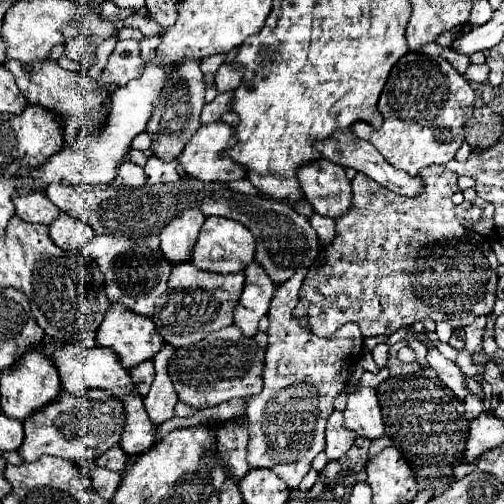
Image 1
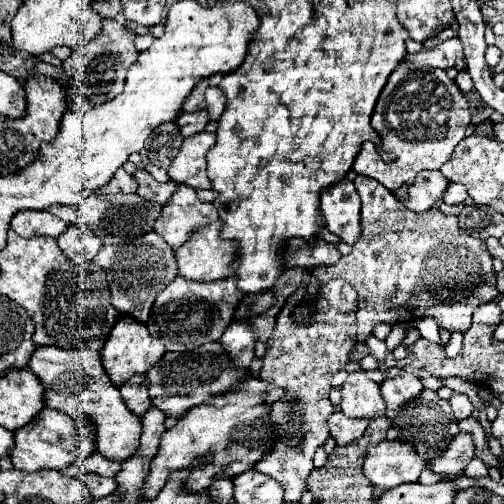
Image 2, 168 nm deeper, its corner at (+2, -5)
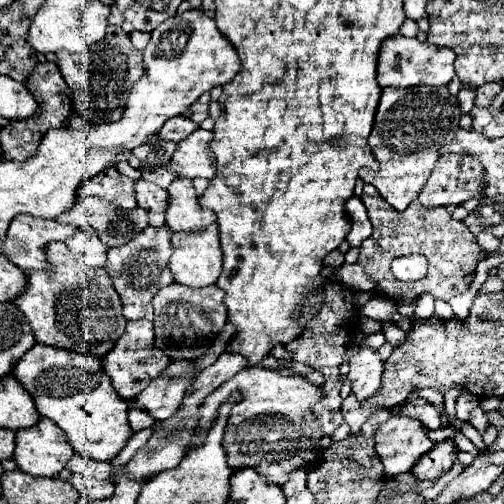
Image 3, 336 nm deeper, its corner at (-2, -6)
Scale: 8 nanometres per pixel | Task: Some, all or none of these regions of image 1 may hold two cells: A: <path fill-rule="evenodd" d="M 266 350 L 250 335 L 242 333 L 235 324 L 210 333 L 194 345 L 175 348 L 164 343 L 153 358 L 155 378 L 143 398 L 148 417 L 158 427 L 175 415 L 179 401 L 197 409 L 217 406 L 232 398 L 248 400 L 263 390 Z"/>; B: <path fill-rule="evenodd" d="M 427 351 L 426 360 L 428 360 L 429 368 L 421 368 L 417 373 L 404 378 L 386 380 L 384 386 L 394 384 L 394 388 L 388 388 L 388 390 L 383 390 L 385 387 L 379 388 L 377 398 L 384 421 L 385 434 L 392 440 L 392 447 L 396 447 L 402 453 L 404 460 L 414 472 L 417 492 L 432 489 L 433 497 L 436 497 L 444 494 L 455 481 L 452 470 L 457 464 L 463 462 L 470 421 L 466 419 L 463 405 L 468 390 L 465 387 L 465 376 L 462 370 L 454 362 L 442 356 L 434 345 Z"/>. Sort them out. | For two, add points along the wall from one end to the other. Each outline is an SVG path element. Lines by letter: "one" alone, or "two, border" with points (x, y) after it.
A: two, border (176, 349), (169, 359), (167, 369), (179, 400)
B: two, border (430, 366), (441, 383), (462, 401)

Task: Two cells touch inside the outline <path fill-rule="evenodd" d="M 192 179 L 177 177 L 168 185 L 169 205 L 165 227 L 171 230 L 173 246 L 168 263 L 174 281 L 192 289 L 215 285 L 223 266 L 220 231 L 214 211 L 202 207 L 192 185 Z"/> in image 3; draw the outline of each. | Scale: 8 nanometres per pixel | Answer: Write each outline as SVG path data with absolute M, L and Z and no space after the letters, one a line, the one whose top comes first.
M177 177L168 185L169 205L165 227L175 232L199 232L217 220L214 211L202 207L192 179Z
M213 222L199 232L171 233L173 246L172 256L168 263L174 281L192 289L200 289L215 285L220 277L223 266L223 255L220 245L220 231L218 224Z

